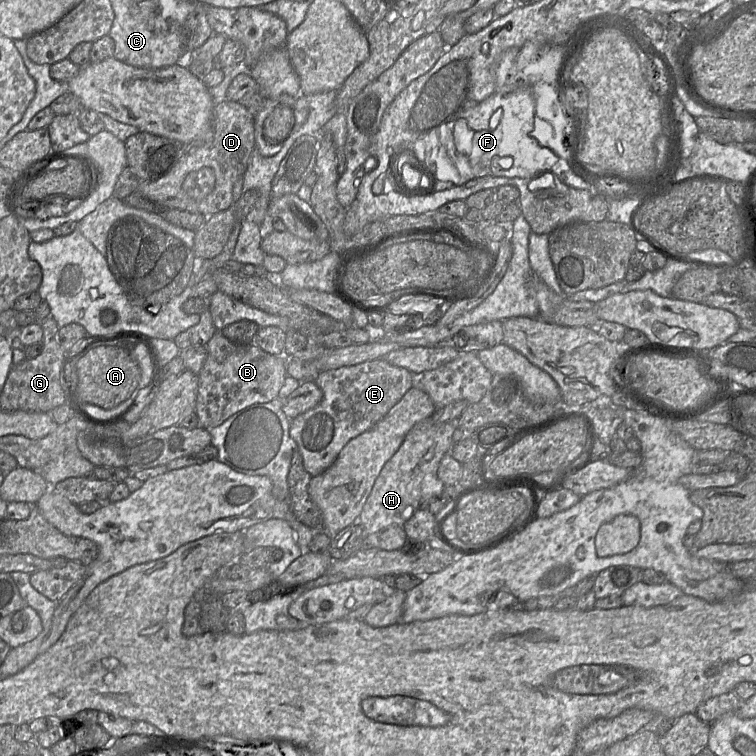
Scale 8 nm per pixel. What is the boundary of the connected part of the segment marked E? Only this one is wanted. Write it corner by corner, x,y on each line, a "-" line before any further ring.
384,359
319,372
314,382
323,392
321,402
292,419
289,430
305,470
313,477
330,467
350,440
375,426
401,400
412,387
412,376

